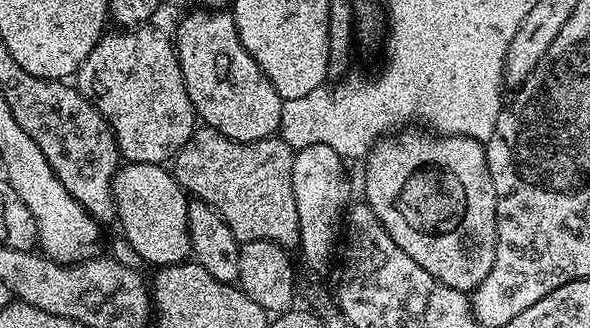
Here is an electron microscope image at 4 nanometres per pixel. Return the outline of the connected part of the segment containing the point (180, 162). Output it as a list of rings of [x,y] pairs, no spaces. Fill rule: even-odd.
[[[200,125],[175,155],[173,173],[192,199],[209,204],[220,214],[241,244],[265,240],[284,248],[295,248],[299,245],[299,221],[297,200],[293,196],[294,159],[295,151],[278,136],[262,138],[256,142],[238,142],[211,126]]]

